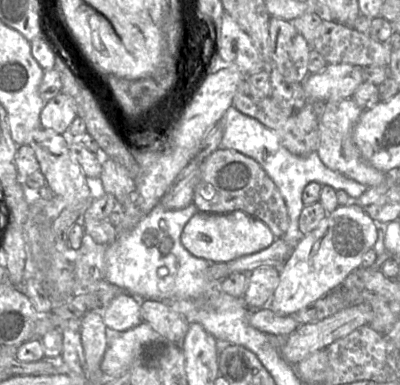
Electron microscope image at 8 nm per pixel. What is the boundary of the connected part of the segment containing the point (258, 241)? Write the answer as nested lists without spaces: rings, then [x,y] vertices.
[[[239,210],[223,214],[198,211],[187,222],[181,234],[181,243],[187,251],[211,264],[229,262],[240,256],[258,252],[269,247],[275,239],[263,221]]]

